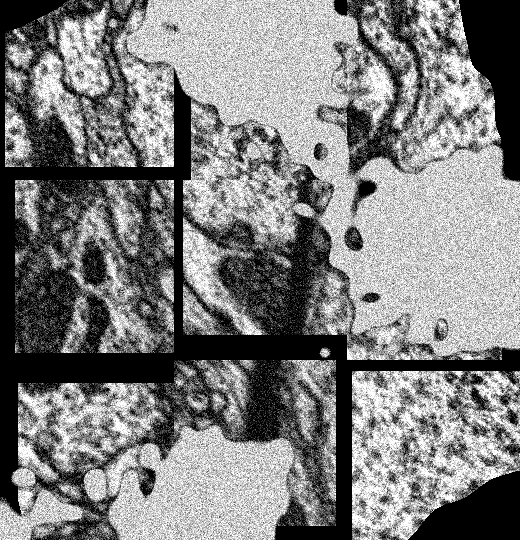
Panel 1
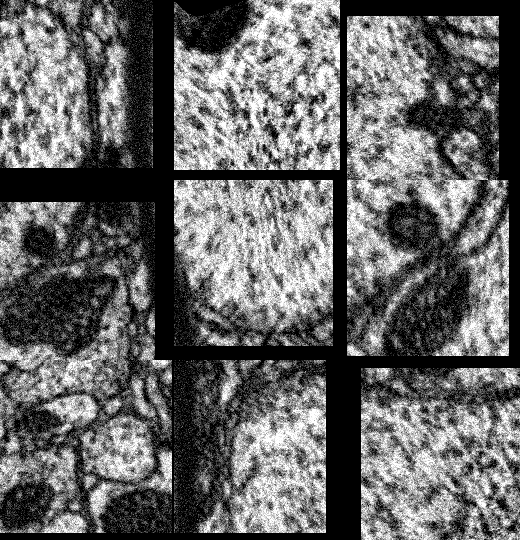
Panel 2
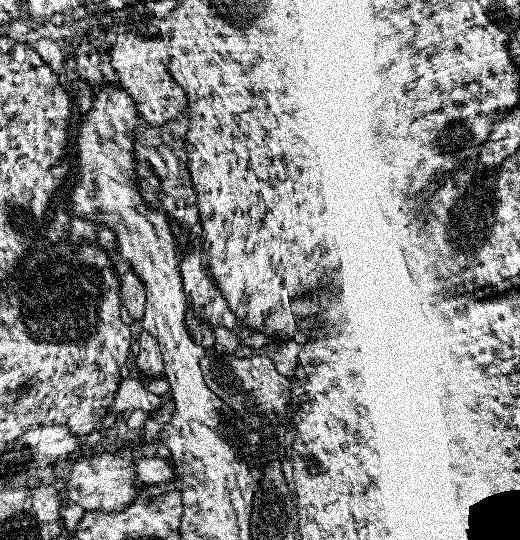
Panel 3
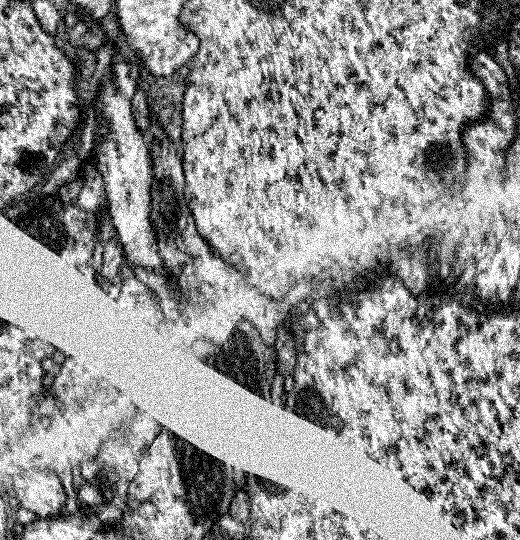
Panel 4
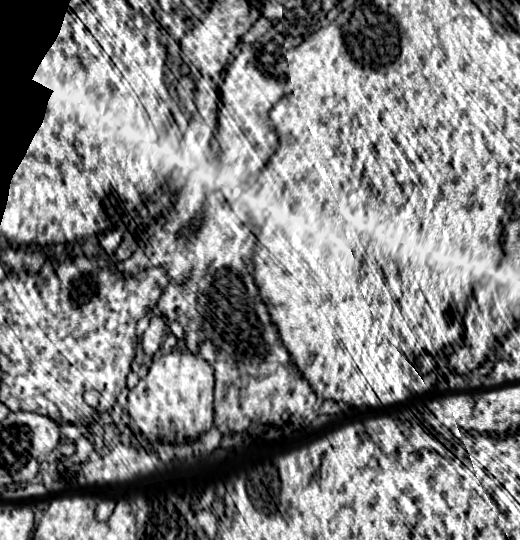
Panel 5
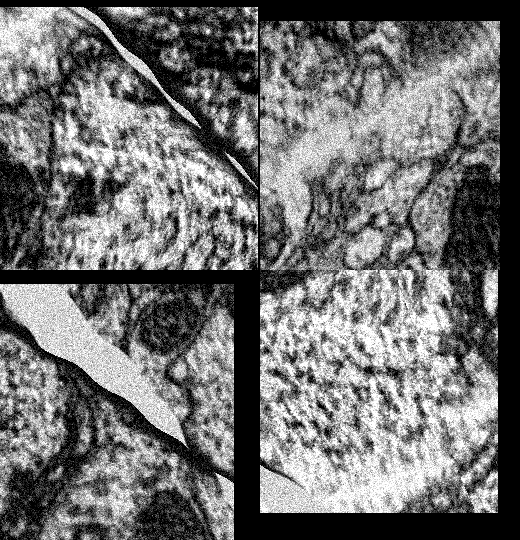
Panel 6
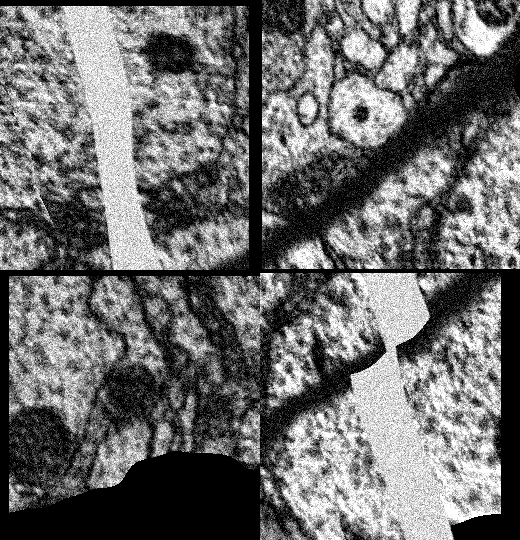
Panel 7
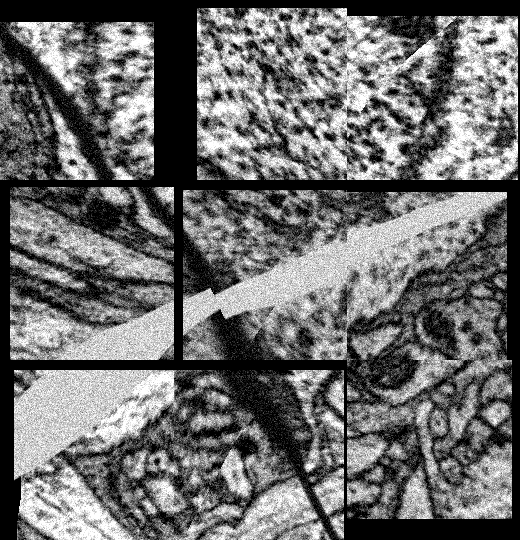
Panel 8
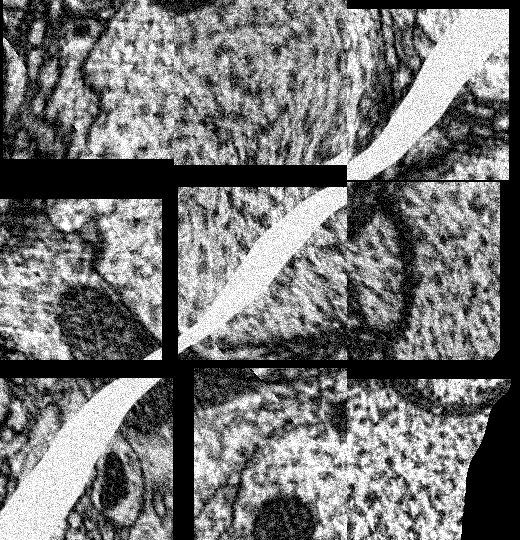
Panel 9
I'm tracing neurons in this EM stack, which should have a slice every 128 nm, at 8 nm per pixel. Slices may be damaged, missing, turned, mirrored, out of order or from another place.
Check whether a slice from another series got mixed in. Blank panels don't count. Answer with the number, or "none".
8

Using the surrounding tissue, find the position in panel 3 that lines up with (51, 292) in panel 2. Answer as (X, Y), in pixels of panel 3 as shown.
(51, 279)

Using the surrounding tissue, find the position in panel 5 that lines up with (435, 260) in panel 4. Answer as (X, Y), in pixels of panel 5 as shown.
(418, 416)

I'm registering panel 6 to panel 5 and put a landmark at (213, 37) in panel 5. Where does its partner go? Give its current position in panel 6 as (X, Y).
(105, 316)

